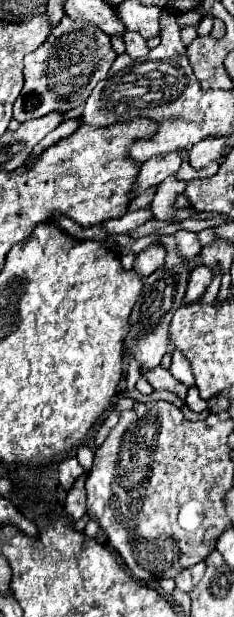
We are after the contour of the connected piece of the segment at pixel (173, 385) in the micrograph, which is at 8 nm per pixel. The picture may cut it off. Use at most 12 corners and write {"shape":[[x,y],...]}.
{"shape":[[156,366],[144,378],[154,390],[176,392],[182,400],[188,388],[166,368]]}

